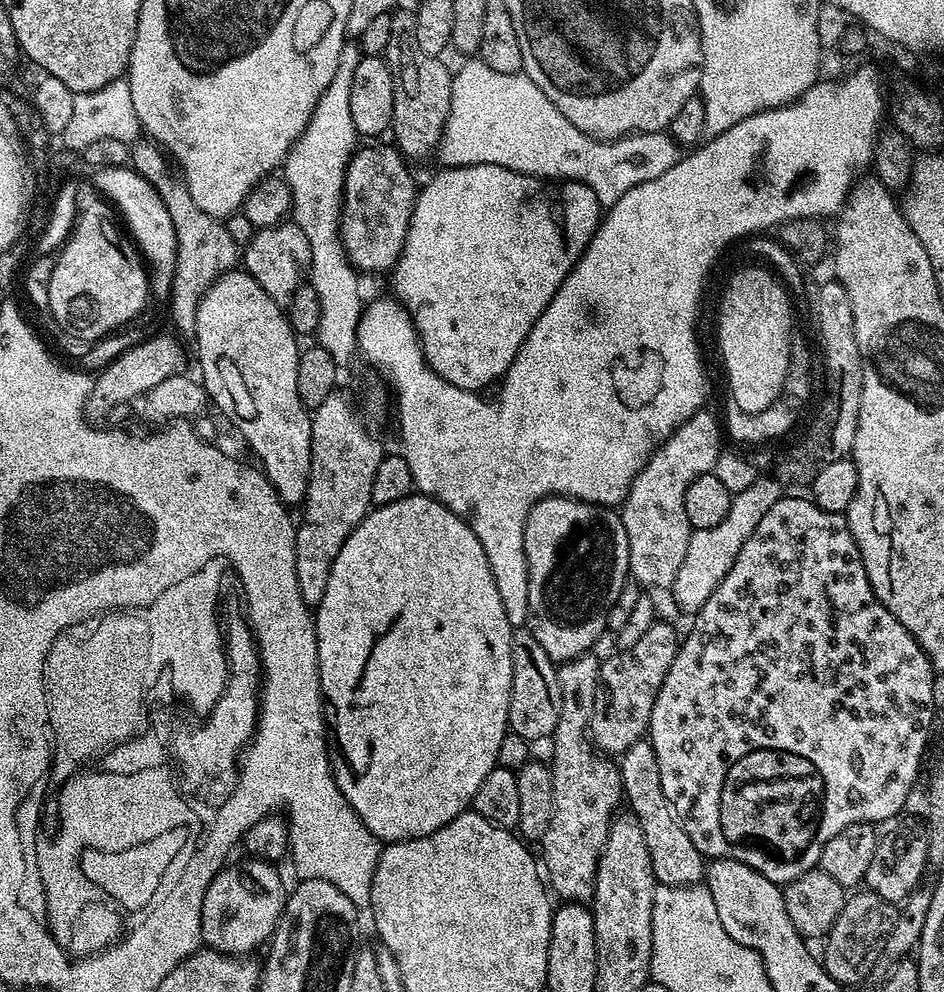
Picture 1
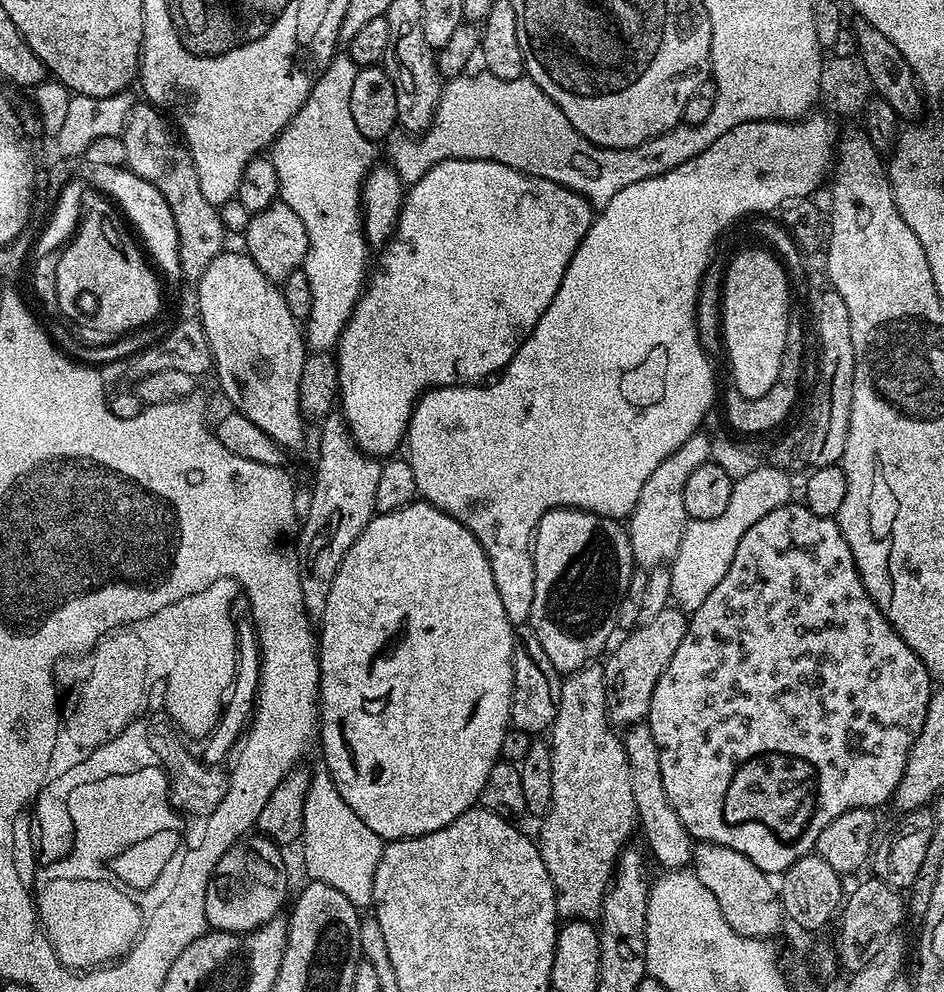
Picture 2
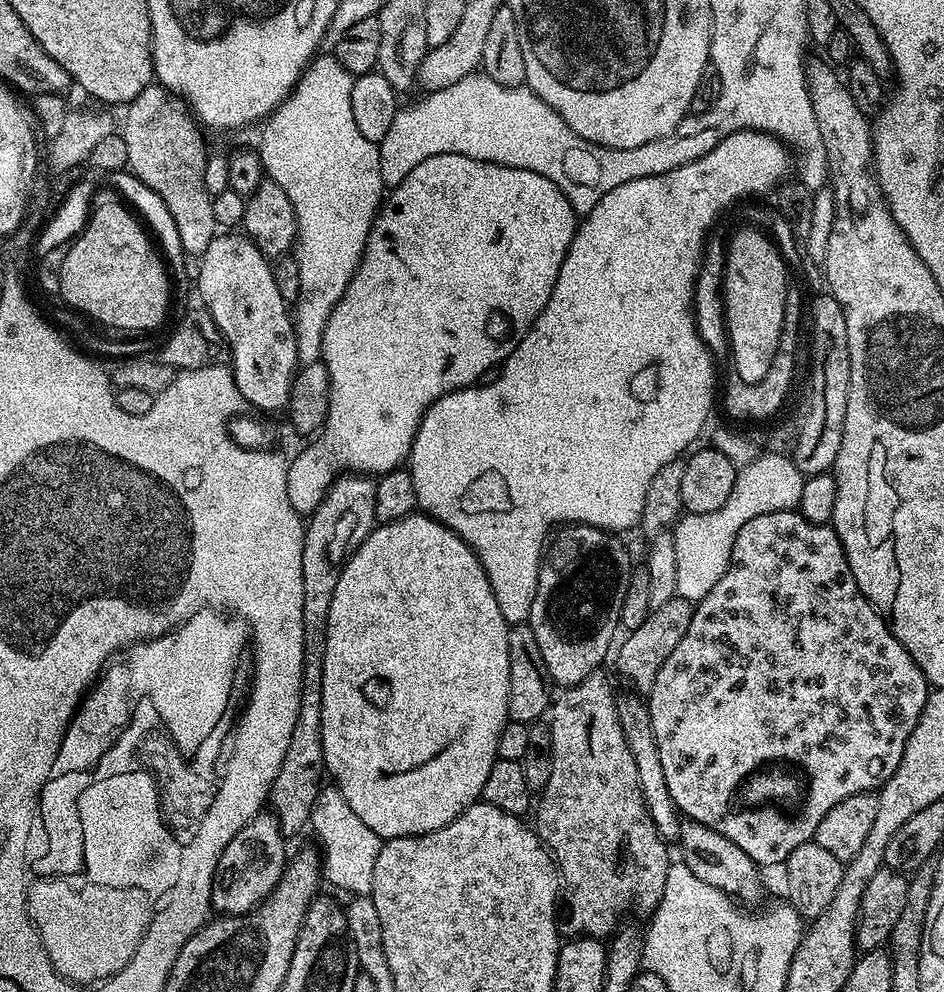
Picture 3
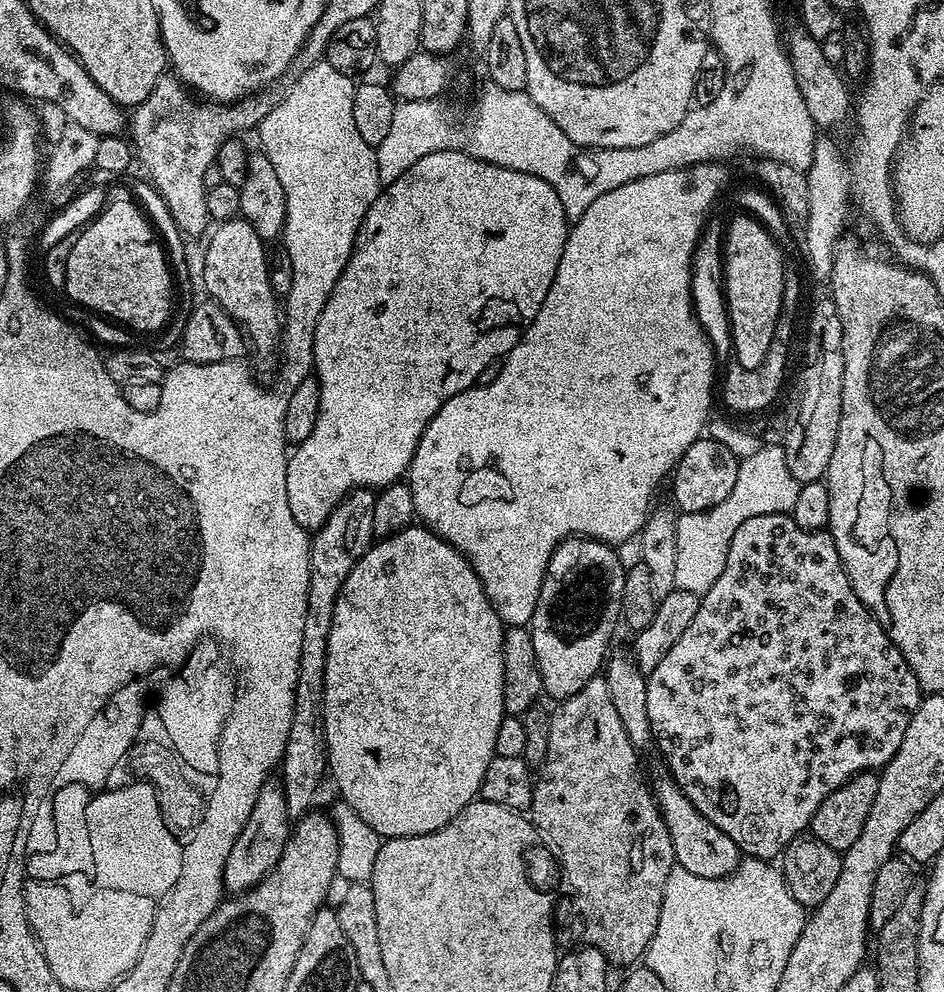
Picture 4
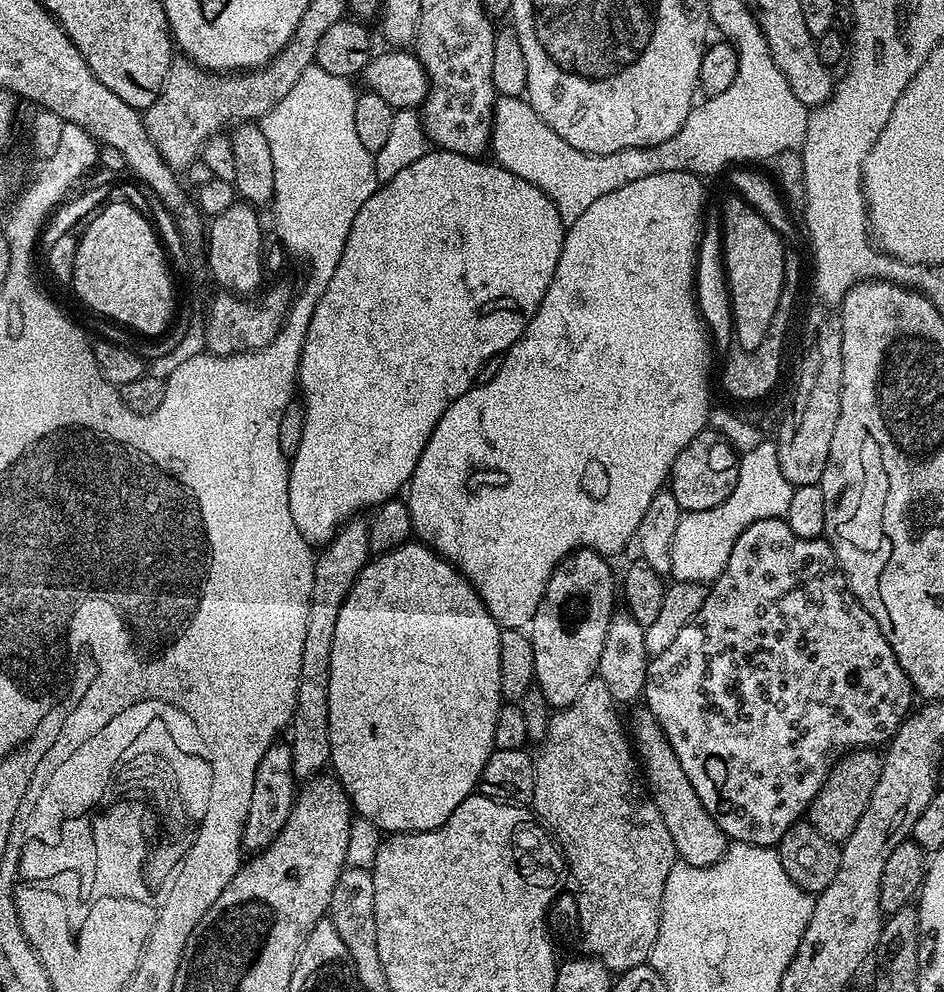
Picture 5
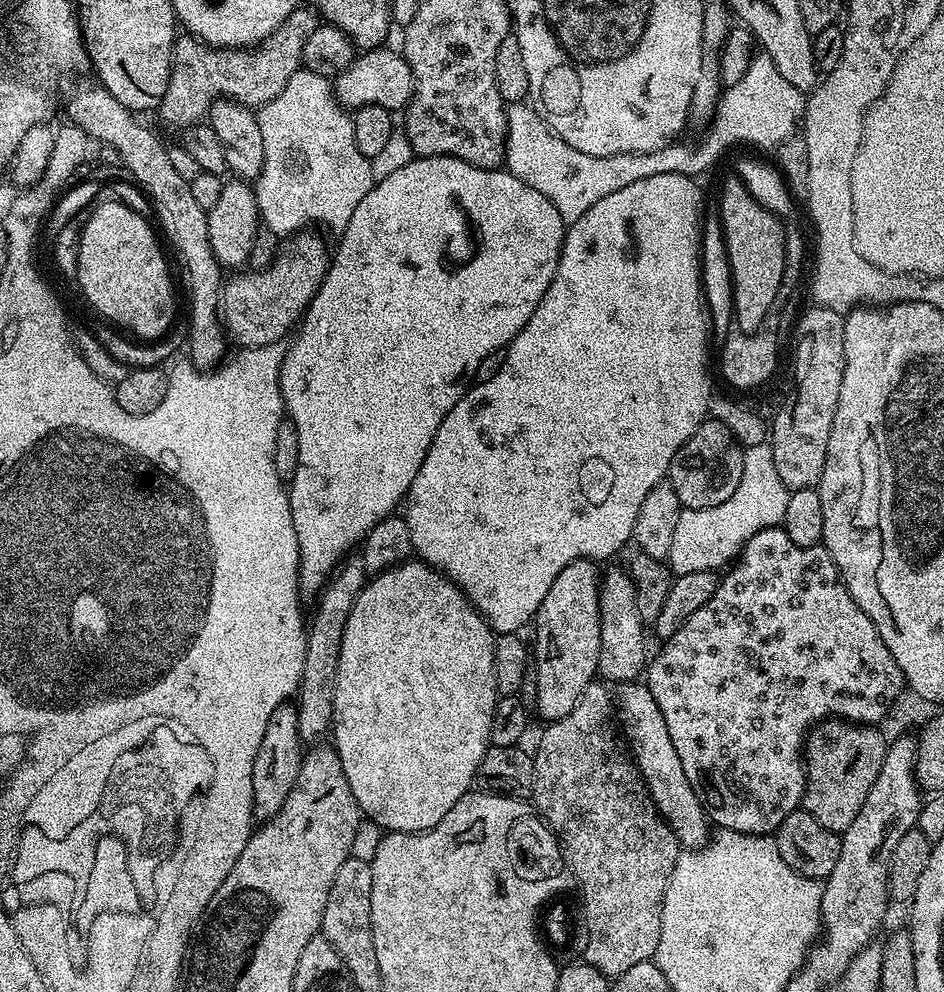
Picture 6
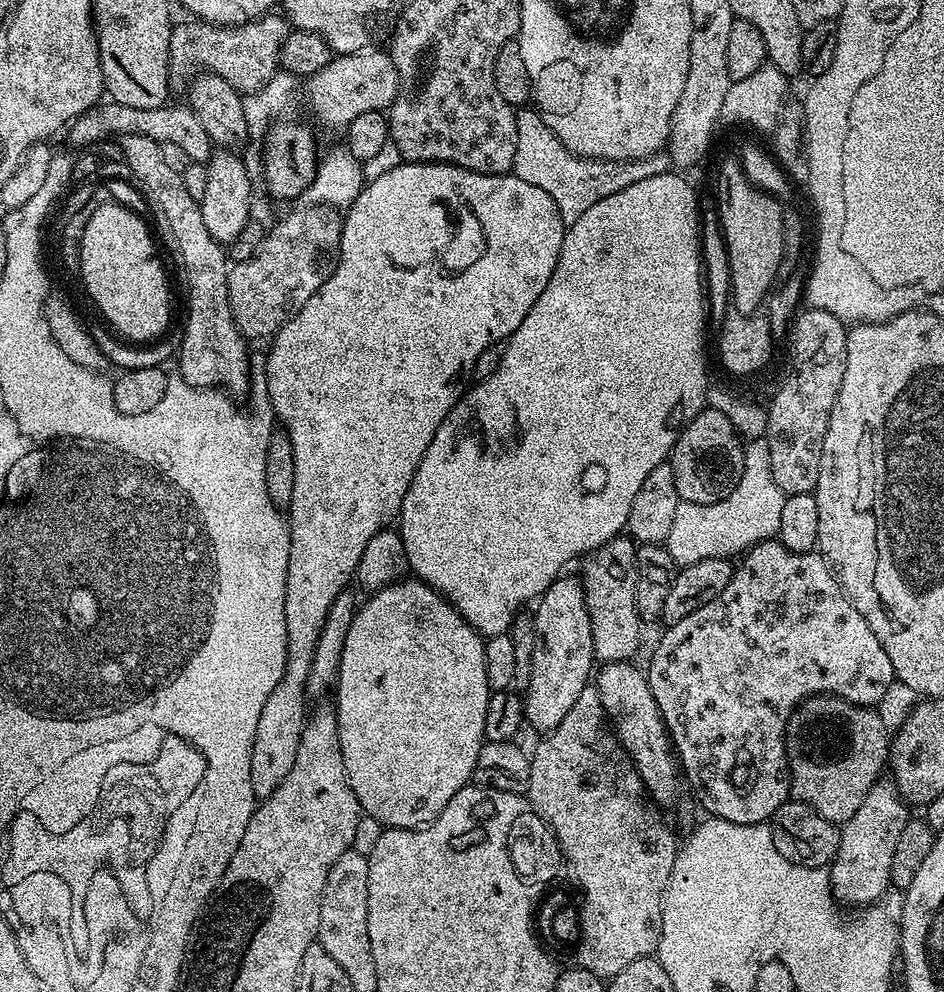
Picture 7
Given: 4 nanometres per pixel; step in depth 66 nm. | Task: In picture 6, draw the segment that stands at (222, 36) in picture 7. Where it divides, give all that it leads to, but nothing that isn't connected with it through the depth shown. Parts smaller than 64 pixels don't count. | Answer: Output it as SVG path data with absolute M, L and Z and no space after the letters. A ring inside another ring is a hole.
M311 7L303 8L293 12L277 32L247 48L213 48L191 34L177 35L172 44L170 82L158 115L170 127L183 130L203 121L208 109L221 98L235 100L237 104L253 110L278 98L286 82L290 82L294 73L301 71L308 35L318 23L317 13Z

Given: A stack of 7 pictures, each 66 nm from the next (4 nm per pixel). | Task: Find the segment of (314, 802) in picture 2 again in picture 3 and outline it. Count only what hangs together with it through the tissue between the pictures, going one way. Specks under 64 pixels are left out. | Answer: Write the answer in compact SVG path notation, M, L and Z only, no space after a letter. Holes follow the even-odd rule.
M328 786L321 791L313 806L311 831L316 831L318 839L324 843L322 847L322 876L336 888L348 892L352 896L366 896L371 893L374 886L374 862L378 862L380 836L350 810L346 798L342 798L335 786Z

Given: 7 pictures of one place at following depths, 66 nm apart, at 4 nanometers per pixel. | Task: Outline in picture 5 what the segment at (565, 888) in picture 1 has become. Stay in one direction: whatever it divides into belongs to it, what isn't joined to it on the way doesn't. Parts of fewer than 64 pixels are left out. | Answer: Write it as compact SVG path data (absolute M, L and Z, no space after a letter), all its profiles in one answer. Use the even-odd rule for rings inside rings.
M594 678L590 682L586 682L582 694L578 694L578 698L574 698L574 702L570 702L570 706L559 709L551 717L548 724L548 733L538 748L540 756L535 757L536 777L534 778L534 794L531 802L531 807L537 817L554 837L555 843L566 861L566 868L571 879L573 876L576 879L577 886L580 887L580 936L584 939L583 951L587 955L595 956L597 960L601 960L608 967L609 972L613 974L637 968L639 964L649 963L652 947L658 938L662 898L666 890L666 877L670 875L670 870L678 862L676 847L670 838L670 830L666 830L666 822L662 822L662 814L658 814L658 806L654 806L652 796L648 793L648 785L642 779L642 772L638 767L638 757L630 743L625 721L624 724L620 721L620 716L616 711L618 711L616 699L610 694L606 682Z

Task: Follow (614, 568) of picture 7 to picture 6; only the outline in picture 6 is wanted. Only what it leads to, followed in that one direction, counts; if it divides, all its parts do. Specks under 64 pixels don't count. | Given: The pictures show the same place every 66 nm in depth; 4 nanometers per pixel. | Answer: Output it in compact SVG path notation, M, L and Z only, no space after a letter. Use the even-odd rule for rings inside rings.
M605 571L600 582L600 649L598 650L598 672L601 677L605 676L603 677L605 681L616 680L615 683L621 685L641 679L646 668L644 631L646 631L646 625L642 614L638 614L638 598L631 575L627 571Z

